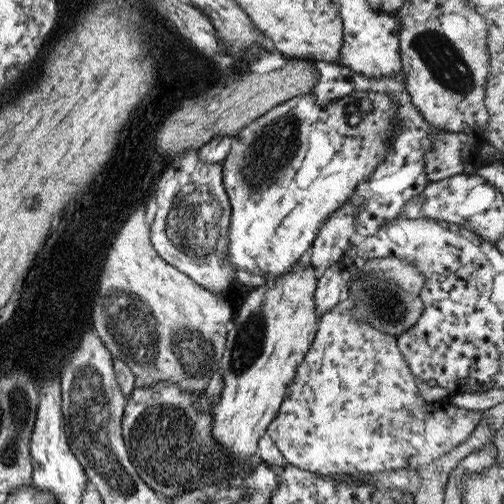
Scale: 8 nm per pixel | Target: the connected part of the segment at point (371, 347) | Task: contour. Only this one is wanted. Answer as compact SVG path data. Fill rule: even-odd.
M393 256L390 258L368 259L367 261L363 261L361 265L358 264L358 272L348 273L348 288L344 294L344 298L340 300L340 302L338 302L332 310L328 310L326 314L322 314L322 318L318 321L316 335L312 345L310 346L310 350L308 350L306 357L304 357L304 360L296 369L295 377L288 385L278 415L274 418L274 420L272 420L270 426L268 426L267 433L274 441L274 444L276 444L276 448L280 450L280 454L282 454L282 456L286 459L286 462L291 463L294 466L299 466L304 470L324 476L350 475L357 478L358 484L374 485L375 487L378 487L380 486L377 482L378 478L380 478L381 475L385 477L387 471L398 470L398 468L419 471L422 470L422 467L430 464L430 462L434 459L437 459L438 457L445 455L447 452L454 450L461 442L470 438L470 434L472 434L472 431L478 426L478 422L482 420L484 411L476 412L476 410L463 410L457 408L450 401L441 405L424 401L422 395L420 395L420 392L418 391L418 386L416 385L417 376L412 374L410 367L406 364L404 357L402 357L402 354L397 346L397 340L392 336L388 336L388 334L384 334L381 330L374 328L371 324L358 322L358 320L352 316L354 298L352 298L352 294L350 294L353 289L349 288L349 282L354 283L354 281L358 281L360 276L372 274L384 276L386 281L388 281L388 279L392 279L392 281L394 281L398 287L402 288L404 292L412 294L420 293L420 290L424 288L424 282L426 282L424 276L420 275L420 271L418 271L415 266L408 264L404 260L400 260L399 258L394 258Z

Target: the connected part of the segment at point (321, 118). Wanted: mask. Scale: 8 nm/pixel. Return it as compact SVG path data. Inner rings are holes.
M354 91L342 98L332 100L323 107L317 103L317 98L313 95L298 95L290 100L281 102L274 108L267 110L262 116L255 118L248 123L238 134L234 136L231 142L230 152L223 160L223 185L231 204L231 217L229 222L229 261L234 270L251 272L263 278L272 275L274 278L284 276L291 266L294 266L301 258L308 254L311 244L314 242L319 228L331 212L339 209L346 201L351 198L356 187L365 178L368 178L376 167L384 160L389 152L389 138L393 136L393 128L396 127L395 116L397 115L397 106L395 102L387 95L374 91Z

